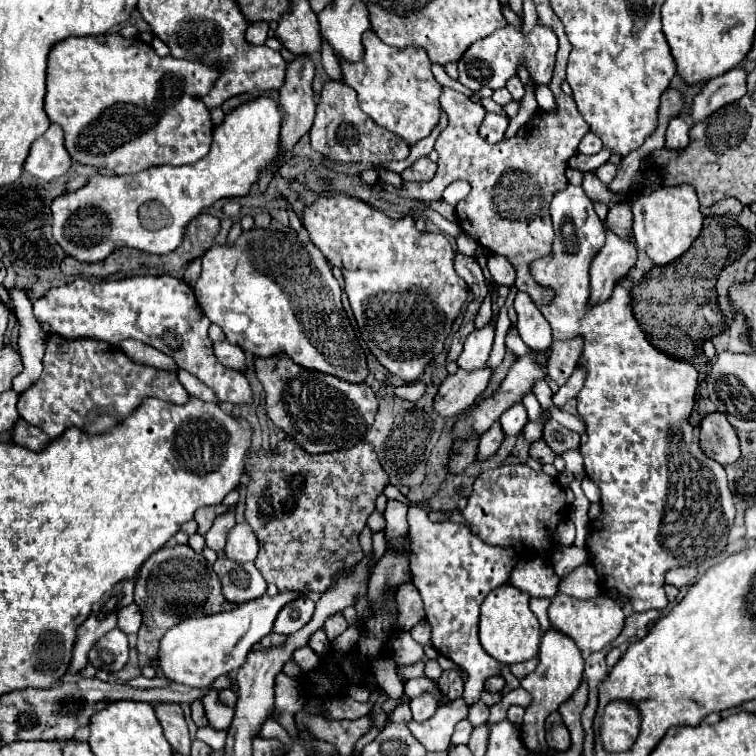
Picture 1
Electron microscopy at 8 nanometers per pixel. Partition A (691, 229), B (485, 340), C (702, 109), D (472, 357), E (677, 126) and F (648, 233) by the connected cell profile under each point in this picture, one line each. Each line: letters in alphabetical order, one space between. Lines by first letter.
A F
B D
C
E

